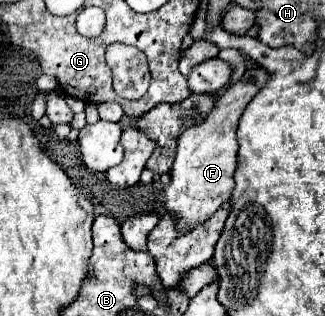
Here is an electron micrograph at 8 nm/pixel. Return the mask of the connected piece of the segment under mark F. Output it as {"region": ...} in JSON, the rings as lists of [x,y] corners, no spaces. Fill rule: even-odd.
{"region":[[[263,68],[247,70],[237,84],[231,84],[219,96],[213,112],[209,112],[209,116],[197,128],[187,128],[179,136],[171,184],[165,188],[165,206],[177,216],[177,228],[181,232],[187,232],[209,220],[221,208],[221,204],[231,198],[235,188],[233,172],[237,168],[237,124],[247,104],[265,86],[267,72],[265,76],[263,72]]]}

